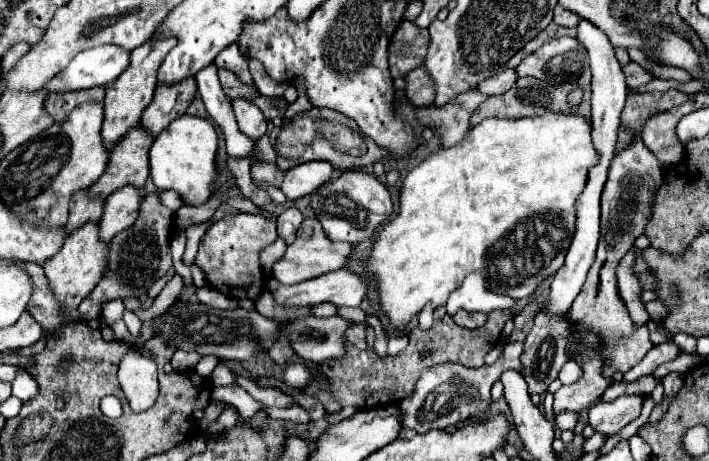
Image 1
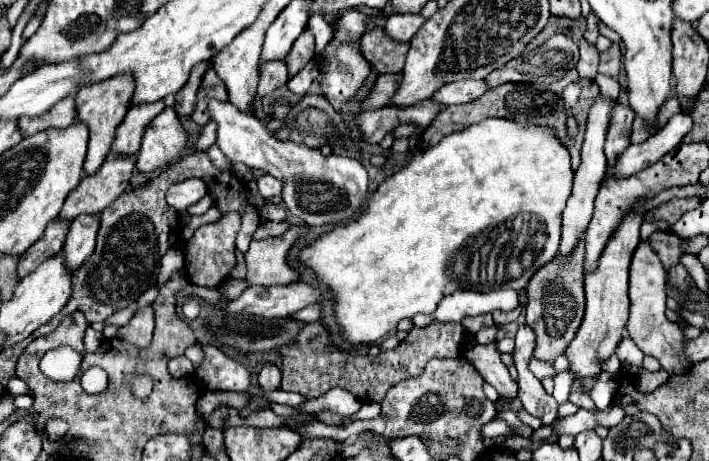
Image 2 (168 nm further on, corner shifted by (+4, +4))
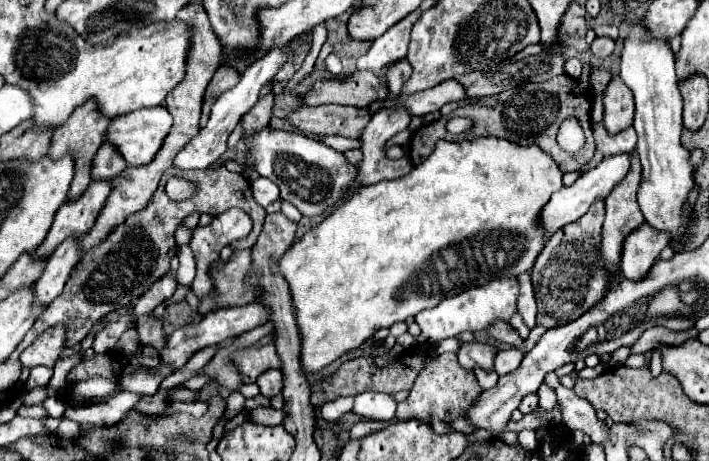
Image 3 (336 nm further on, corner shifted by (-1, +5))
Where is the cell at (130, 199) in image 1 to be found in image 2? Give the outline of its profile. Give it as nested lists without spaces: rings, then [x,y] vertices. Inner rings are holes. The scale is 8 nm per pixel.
[[[79,215],[65,237],[63,243],[63,261],[65,269],[79,269],[79,265],[93,253],[95,237],[97,237],[97,225],[99,217],[97,215]]]

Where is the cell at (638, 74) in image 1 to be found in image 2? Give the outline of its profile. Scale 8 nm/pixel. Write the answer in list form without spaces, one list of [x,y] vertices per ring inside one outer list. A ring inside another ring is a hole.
[[[611,45],[605,53],[599,55],[599,67],[597,67],[599,73],[605,73],[605,75],[611,75],[617,79],[619,71],[621,71],[621,51],[619,51],[619,45]]]

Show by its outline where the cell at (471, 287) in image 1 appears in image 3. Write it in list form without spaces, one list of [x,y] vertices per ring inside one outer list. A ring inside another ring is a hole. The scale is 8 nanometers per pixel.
[[[516,278],[494,280],[486,286],[460,292],[452,298],[444,298],[438,306],[426,308],[420,314],[416,314],[416,322],[422,328],[422,336],[418,338],[418,342],[432,344],[432,342],[438,342],[438,340],[450,338],[450,336],[458,336],[462,332],[482,332],[496,318],[510,320],[510,316],[516,312],[516,298],[518,298],[518,280]]]

